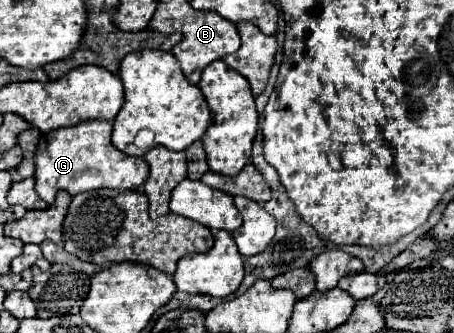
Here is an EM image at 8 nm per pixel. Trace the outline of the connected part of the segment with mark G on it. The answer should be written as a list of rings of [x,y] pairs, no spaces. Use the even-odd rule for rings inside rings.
[[[87,121],[43,135],[35,157],[37,195],[45,203],[53,203],[59,189],[69,191],[69,195],[79,195],[83,191],[103,187],[139,189],[149,175],[149,167],[143,157],[127,157],[111,147],[111,129],[113,125],[109,121]]]

